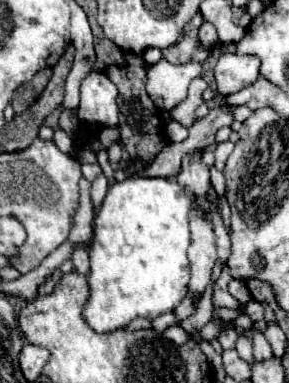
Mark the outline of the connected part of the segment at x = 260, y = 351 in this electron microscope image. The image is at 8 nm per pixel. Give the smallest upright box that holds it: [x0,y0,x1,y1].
[243,330,273,362]

